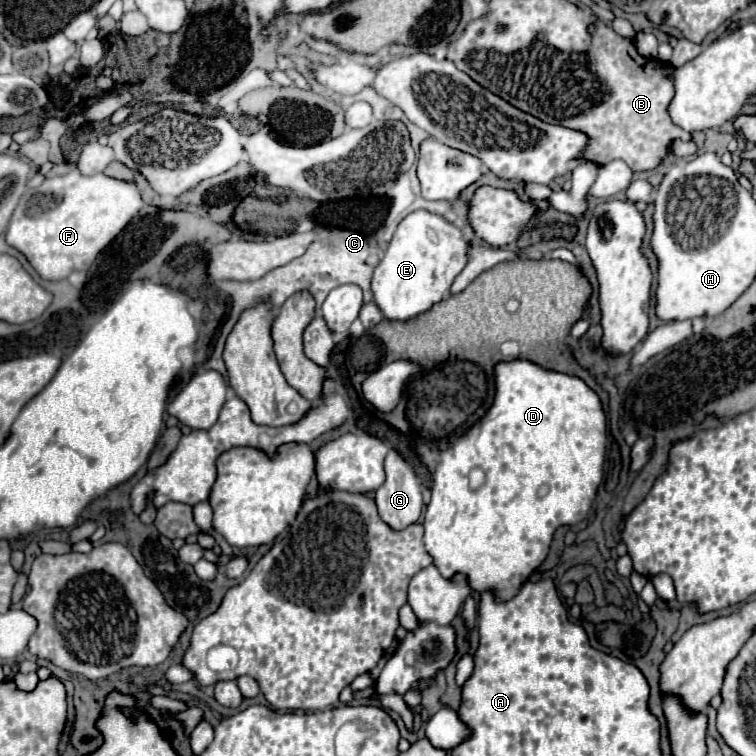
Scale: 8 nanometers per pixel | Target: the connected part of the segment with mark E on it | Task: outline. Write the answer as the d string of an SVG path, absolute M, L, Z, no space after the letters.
M414 211L398 225L372 277L374 303L384 319L408 321L446 297L454 277L466 265L466 243L462 243L462 235L466 235L464 229L428 211Z

